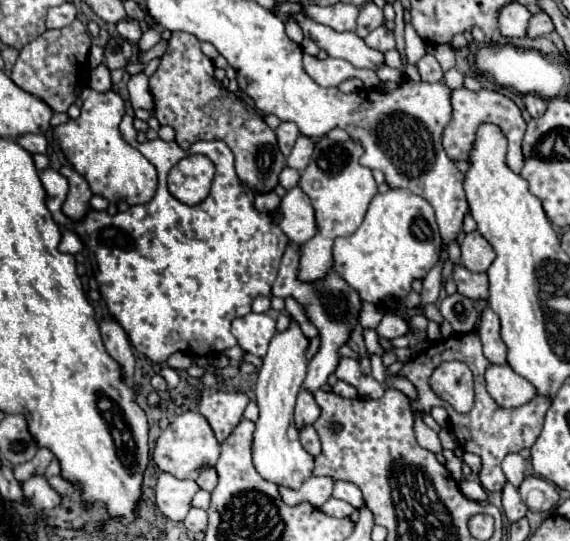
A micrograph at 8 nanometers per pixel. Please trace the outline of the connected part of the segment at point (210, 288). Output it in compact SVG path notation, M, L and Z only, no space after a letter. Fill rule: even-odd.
M124 115L120 123L120 133L156 167L158 187L154 199L146 205L134 205L128 211L120 211L116 215L88 209L84 219L72 221L62 213L62 205L68 191L68 179L54 169L46 169L40 171L40 179L46 189L46 207L50 209L52 219L58 225L78 233L78 237L94 251L98 261L96 281L100 285L102 297L108 303L108 311L124 327L134 349L144 353L150 361L164 363L176 351L206 357L210 353L220 353L228 347L234 347L238 341L230 331L230 323L232 319L250 313L254 297L270 297L270 289L278 275L280 259L288 245L288 237L272 221L270 213L260 213L254 209L254 191L240 183L234 171L234 155L224 141L196 141L188 151L180 149L176 141L166 143L162 139L154 139L140 143L136 139L136 129L132 127L130 115ZM188 153L206 155L216 167L212 191L198 205L186 205L178 201L170 195L166 187L168 171L176 165L176 161L188 157Z

